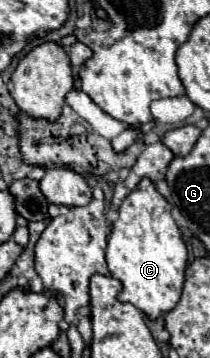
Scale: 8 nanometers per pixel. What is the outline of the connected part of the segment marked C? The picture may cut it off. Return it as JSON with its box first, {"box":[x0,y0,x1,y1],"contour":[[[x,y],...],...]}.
{"box":[107,178,187,320],"contour":[[[143,178],[119,208],[119,218],[107,244],[107,266],[111,276],[123,284],[119,300],[133,304],[149,320],[157,320],[177,306],[185,282],[187,248],[171,216],[171,204],[155,190],[149,178]]]}

